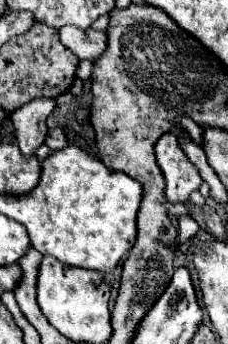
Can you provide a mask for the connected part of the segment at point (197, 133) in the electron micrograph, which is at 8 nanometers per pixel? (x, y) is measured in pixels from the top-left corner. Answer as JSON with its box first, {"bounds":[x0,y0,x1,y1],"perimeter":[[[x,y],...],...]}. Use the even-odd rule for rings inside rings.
{"bounds":[181,119,203,145],"perimeter":[[[181,119],[181,125],[187,127],[191,139],[193,139],[197,145],[201,145],[201,141],[203,141],[203,129],[201,129],[197,123],[193,123],[191,119],[189,119],[189,121],[187,121],[187,119]]]}

